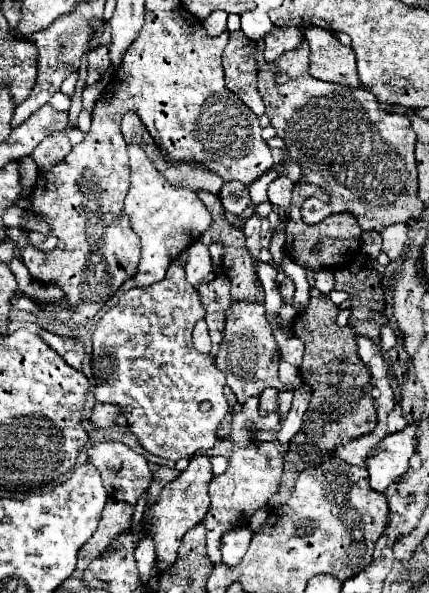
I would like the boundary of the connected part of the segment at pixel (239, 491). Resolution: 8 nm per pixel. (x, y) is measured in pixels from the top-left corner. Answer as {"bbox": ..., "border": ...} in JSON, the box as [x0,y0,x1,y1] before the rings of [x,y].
{"bbox":[202,397,284,563],"border":[[[250,397],[250,401],[246,401],[246,405],[242,405],[242,411],[234,415],[232,433],[230,433],[232,457],[228,461],[228,469],[224,475],[214,477],[210,483],[212,505],[202,523],[206,525],[206,539],[208,539],[206,547],[208,547],[208,555],[210,555],[212,563],[222,561],[220,547],[222,535],[226,531],[250,521],[252,513],[260,507],[266,507],[268,499],[274,497],[280,487],[284,459],[274,443],[256,443],[256,437],[252,437],[254,425],[258,431],[266,429],[262,425],[262,417],[258,415],[258,397]]]}

